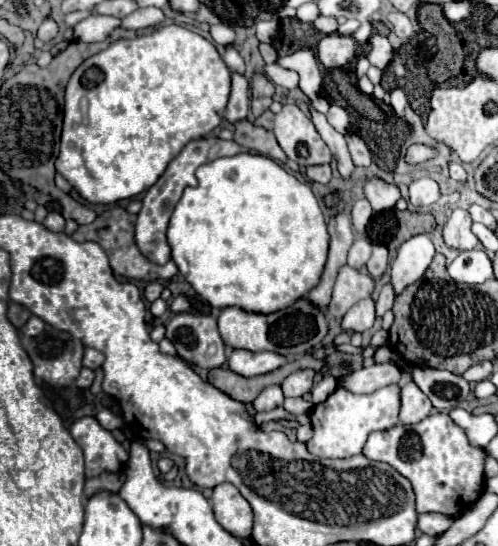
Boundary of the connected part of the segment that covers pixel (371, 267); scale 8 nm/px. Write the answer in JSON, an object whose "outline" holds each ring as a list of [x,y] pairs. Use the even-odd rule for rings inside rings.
{"outline":[[[373,246],[373,254],[367,262],[367,270],[373,278],[381,278],[385,274],[389,266],[389,260],[387,260],[387,248],[385,246]]]}

